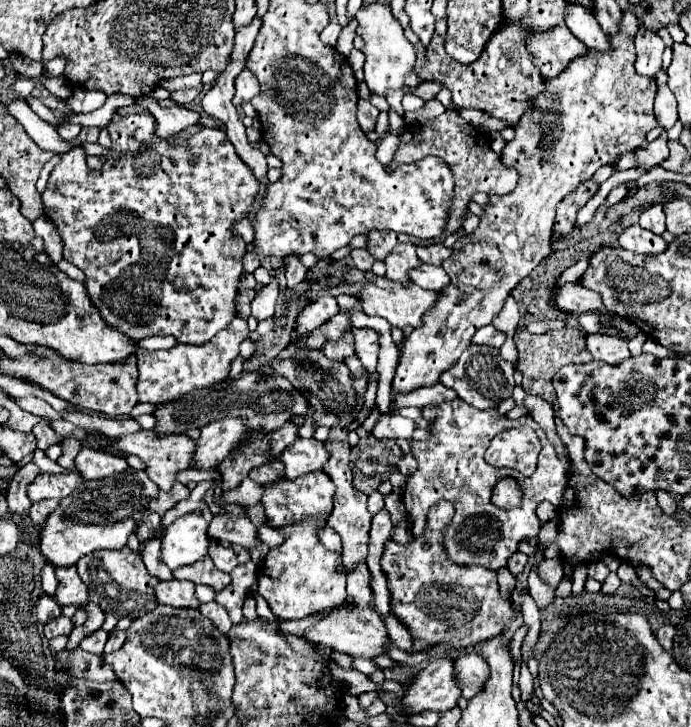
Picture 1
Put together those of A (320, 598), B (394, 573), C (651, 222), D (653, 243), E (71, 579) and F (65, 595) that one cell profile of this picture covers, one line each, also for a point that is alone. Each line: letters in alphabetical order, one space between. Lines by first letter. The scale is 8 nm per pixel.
A
B
C
D
E F

